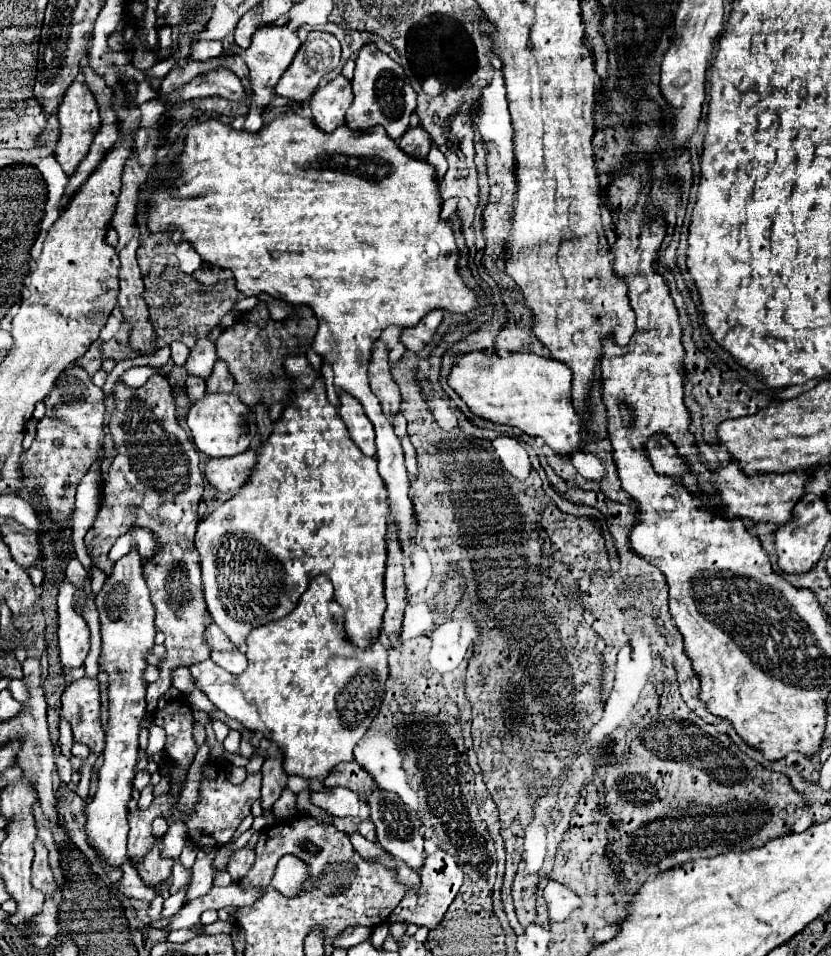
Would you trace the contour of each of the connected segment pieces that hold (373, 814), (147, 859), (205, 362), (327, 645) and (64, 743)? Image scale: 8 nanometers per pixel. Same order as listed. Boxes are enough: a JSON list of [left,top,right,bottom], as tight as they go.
[[368,789,426,871],[130,837,174,885],[186,339,218,379],[190,575,388,781],[60,719,74,757]]

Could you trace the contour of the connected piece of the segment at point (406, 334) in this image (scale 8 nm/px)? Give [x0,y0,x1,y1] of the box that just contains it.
[402,309,442,353]

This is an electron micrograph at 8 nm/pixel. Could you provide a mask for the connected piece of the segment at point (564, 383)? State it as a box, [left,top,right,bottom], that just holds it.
[448,351,590,455]

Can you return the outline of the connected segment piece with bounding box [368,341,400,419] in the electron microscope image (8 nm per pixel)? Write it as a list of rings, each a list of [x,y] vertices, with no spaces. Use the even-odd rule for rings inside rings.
[[[382,341],[374,343],[372,361],[370,361],[370,367],[368,367],[368,379],[370,379],[372,393],[380,399],[384,415],[388,419],[396,417],[398,411],[400,411],[400,389],[390,375],[388,347]]]

